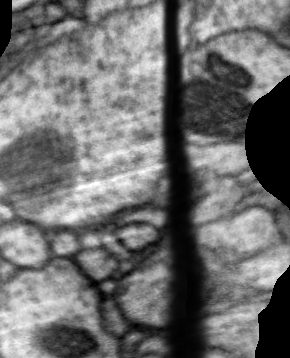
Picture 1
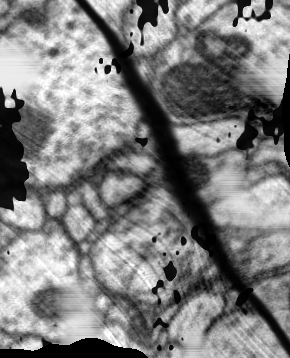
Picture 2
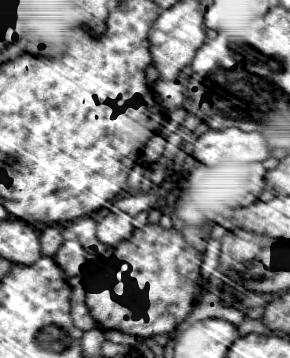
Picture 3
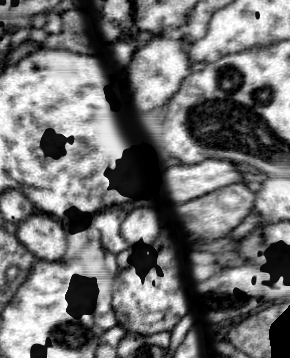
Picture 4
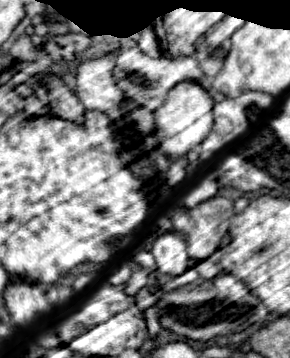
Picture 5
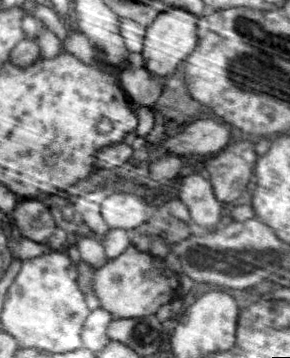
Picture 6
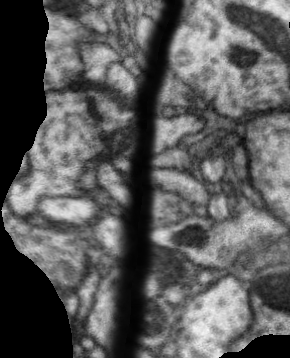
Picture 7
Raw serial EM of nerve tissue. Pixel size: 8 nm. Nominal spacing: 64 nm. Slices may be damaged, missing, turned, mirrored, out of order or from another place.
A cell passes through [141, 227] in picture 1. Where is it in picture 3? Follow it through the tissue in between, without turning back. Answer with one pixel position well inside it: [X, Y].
[115, 229]

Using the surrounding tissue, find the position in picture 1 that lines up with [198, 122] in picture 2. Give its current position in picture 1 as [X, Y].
[205, 142]

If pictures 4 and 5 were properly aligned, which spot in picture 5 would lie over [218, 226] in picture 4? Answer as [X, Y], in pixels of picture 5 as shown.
[212, 238]

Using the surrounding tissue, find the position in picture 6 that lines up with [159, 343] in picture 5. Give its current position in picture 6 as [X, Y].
[197, 294]

